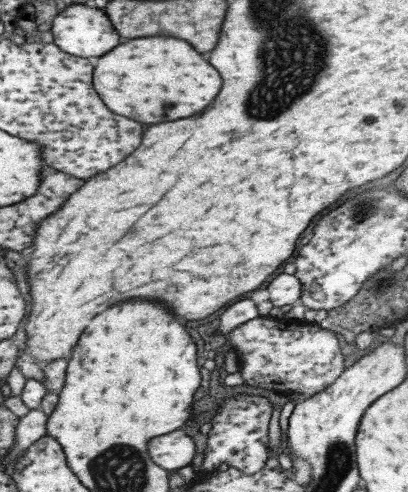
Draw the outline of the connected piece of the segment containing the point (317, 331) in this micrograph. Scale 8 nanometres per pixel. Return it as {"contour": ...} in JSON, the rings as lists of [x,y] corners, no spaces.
{"contour":[[[257,316],[235,327],[225,339],[237,354],[242,383],[255,389],[280,392],[285,396],[295,391],[307,399],[323,391],[345,370],[345,357],[337,337],[315,323],[299,325],[295,321],[283,321],[283,317]]]}

